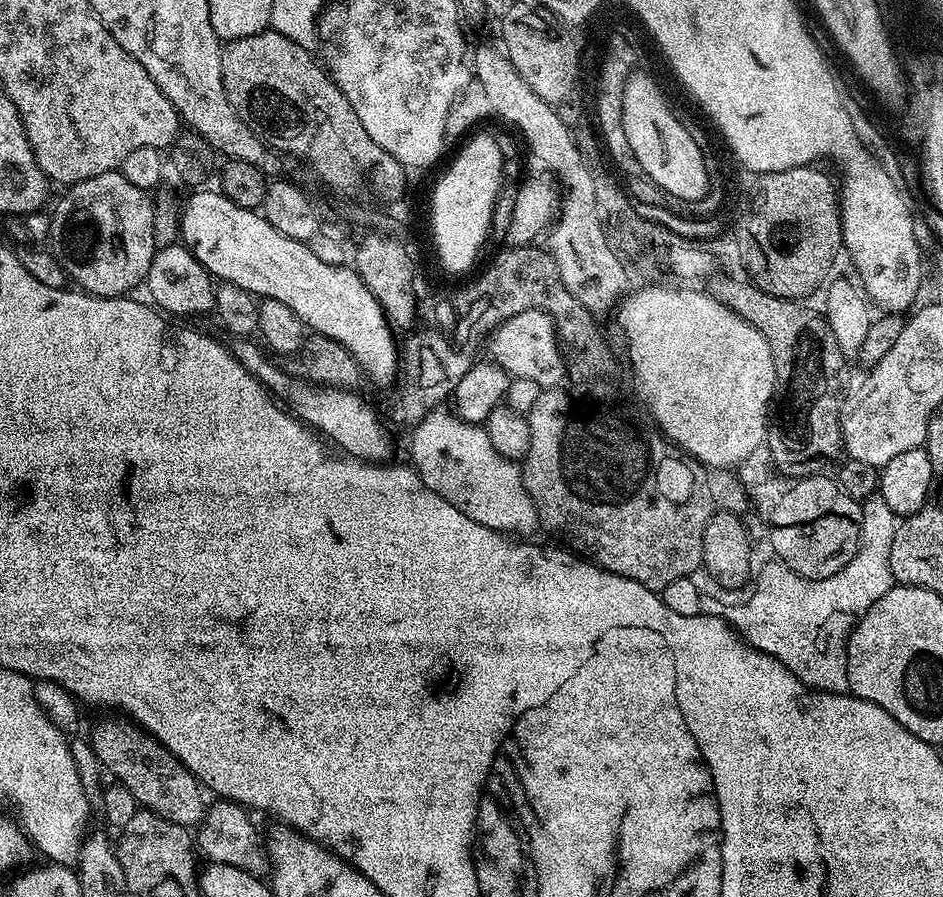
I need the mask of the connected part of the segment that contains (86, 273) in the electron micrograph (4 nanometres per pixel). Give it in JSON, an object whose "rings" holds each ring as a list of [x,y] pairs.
{"rings":[[[120,170],[86,178],[65,192],[68,193],[56,204],[56,212],[51,213],[50,240],[56,243],[54,256],[64,267],[67,279],[93,296],[124,296],[139,289],[148,279],[151,260],[157,251],[154,238],[156,209],[154,200],[148,197],[151,195],[134,186],[134,182],[127,180]]]}

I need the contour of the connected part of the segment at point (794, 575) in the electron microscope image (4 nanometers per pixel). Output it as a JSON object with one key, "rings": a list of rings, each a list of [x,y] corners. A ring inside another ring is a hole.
{"rings":[[[880,495],[868,496],[860,509],[860,545],[854,558],[838,574],[825,580],[811,580],[779,562],[763,565],[755,596],[746,608],[731,611],[728,623],[749,646],[782,662],[808,687],[821,692],[848,692],[848,636],[866,610],[894,586],[888,563],[897,523],[894,510],[886,506]]]}

